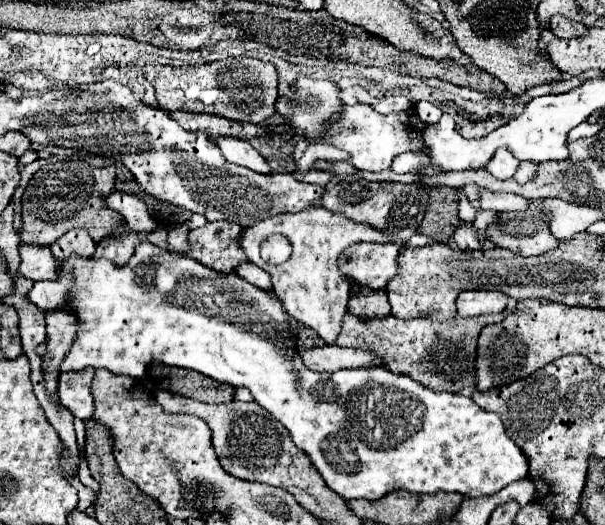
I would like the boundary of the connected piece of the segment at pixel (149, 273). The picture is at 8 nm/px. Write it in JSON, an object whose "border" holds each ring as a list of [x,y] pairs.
{"border":[[[143,242],[137,246],[135,254],[131,256],[131,260],[123,266],[115,266],[111,260],[93,260],[93,258],[81,258],[77,254],[71,254],[65,262],[61,262],[57,266],[57,278],[55,280],[41,280],[35,282],[33,288],[27,292],[27,300],[33,302],[41,312],[53,312],[53,310],[71,310],[73,314],[77,314],[77,338],[71,344],[69,352],[63,358],[61,370],[83,370],[87,366],[91,368],[107,368],[113,374],[125,374],[125,376],[133,376],[133,378],[143,378],[143,370],[147,364],[151,362],[159,362],[165,366],[177,366],[177,368],[189,368],[195,372],[201,372],[205,376],[211,376],[217,382],[225,382],[231,386],[245,386],[251,394],[253,400],[257,404],[261,404],[263,408],[267,408],[291,434],[293,442],[297,444],[299,450],[303,450],[311,464],[317,468],[317,472],[323,476],[325,484],[337,492],[345,501],[363,498],[366,500],[379,500],[387,493],[399,488],[405,488],[413,494],[421,494],[421,492],[459,492],[467,498],[477,498],[477,496],[491,496],[495,492],[499,492],[501,488],[505,488],[507,484],[527,478],[529,476],[529,462],[527,456],[521,452],[521,448],[507,436],[505,426],[501,422],[501,418],[495,412],[487,412],[481,410],[469,396],[461,396],[461,394],[449,394],[449,392],[433,392],[429,388],[423,388],[421,384],[413,382],[409,376],[399,376],[389,372],[387,368],[355,368],[355,370],[337,370],[333,374],[329,372],[311,372],[303,366],[301,358],[297,356],[297,348],[295,344],[295,336],[291,332],[291,328],[287,328],[287,314],[281,306],[281,302],[275,298],[273,292],[263,292],[255,286],[251,286],[249,282],[245,282],[241,276],[237,274],[219,274],[209,270],[203,264],[197,264],[197,260],[193,258],[183,258],[177,256],[169,250],[161,250],[149,242]]]}

